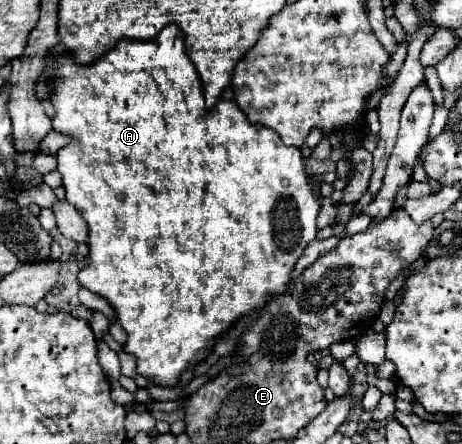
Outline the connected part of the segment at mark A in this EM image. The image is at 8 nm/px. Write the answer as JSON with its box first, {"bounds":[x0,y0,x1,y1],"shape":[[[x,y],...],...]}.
{"bounds":[45,24,319,386],"shape":[[[167,24],[153,40],[119,40],[105,58],[99,58],[87,66],[77,64],[73,52],[69,50],[51,52],[47,56],[45,70],[49,72],[51,104],[55,108],[53,128],[55,132],[71,138],[71,142],[55,154],[57,172],[63,178],[67,202],[73,204],[89,224],[89,266],[79,272],[79,282],[87,290],[107,296],[107,300],[115,304],[115,312],[119,312],[119,324],[129,334],[123,350],[135,354],[139,374],[155,380],[161,386],[175,386],[181,378],[181,372],[189,364],[201,362],[213,348],[215,338],[223,334],[239,316],[265,306],[267,296],[285,292],[297,258],[315,238],[319,200],[307,182],[301,152],[295,146],[285,146],[283,140],[279,140],[279,134],[275,134],[271,128],[249,122],[247,114],[233,100],[219,100],[211,110],[205,108],[201,78],[185,52],[185,36],[177,24]]]}

